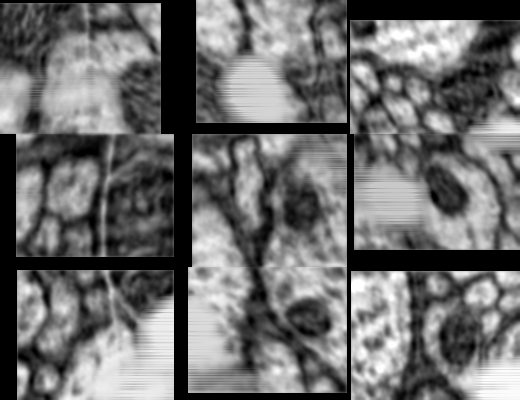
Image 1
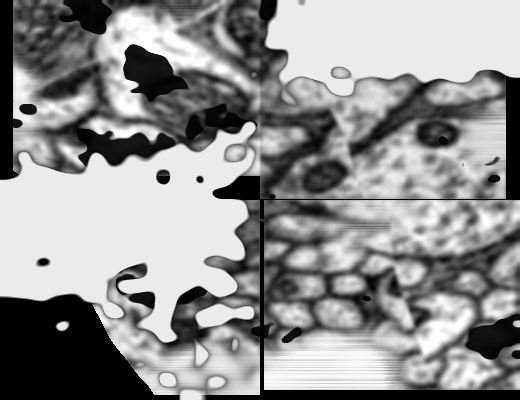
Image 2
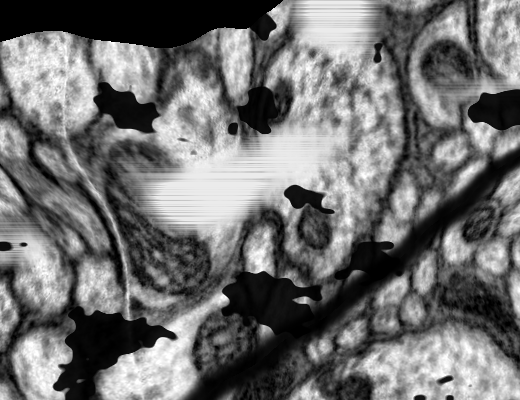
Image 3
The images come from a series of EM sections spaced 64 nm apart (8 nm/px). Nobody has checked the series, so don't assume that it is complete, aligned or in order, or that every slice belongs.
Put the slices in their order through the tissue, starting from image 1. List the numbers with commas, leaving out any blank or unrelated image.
1, 2, 3

